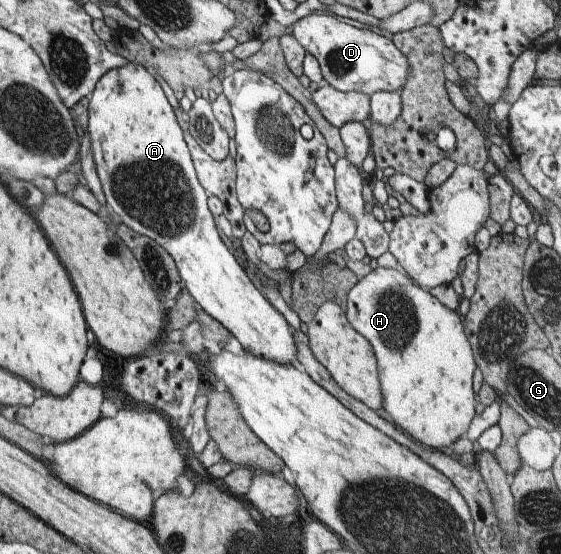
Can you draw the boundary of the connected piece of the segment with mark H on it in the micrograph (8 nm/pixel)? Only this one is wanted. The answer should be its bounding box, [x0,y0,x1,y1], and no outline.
[347,268,478,450]

